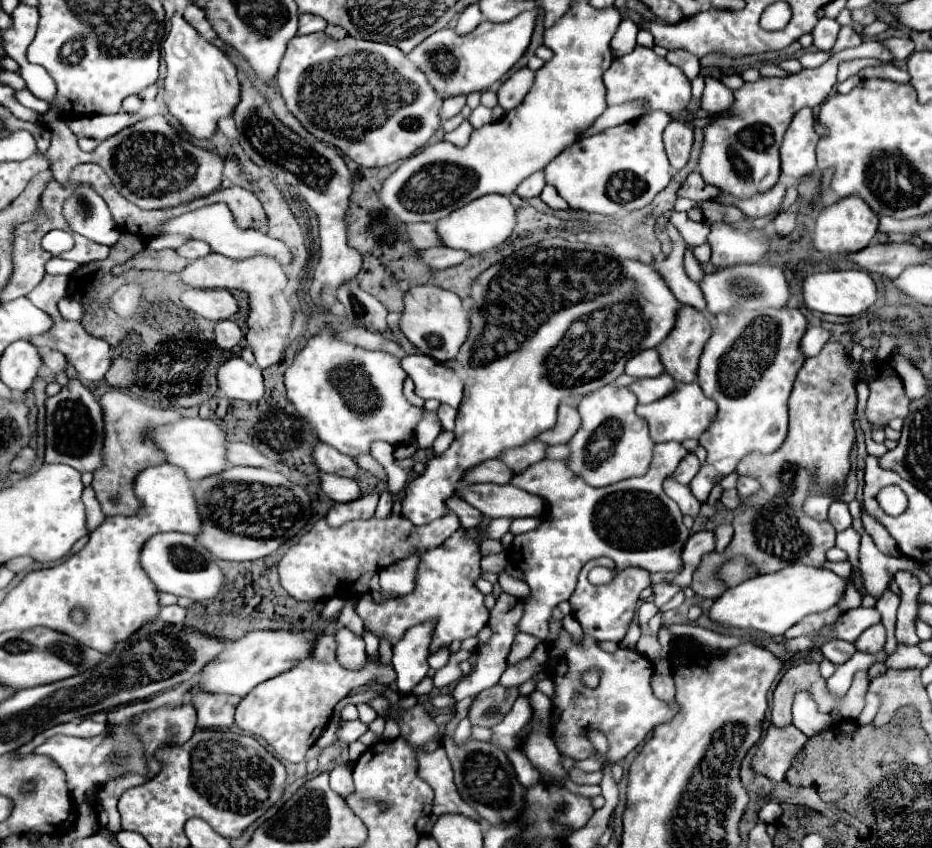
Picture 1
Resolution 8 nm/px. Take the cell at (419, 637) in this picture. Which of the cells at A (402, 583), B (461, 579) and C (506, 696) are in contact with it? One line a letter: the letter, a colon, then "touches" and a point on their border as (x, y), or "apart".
A: apart
B: touches (419, 623)
C: apart

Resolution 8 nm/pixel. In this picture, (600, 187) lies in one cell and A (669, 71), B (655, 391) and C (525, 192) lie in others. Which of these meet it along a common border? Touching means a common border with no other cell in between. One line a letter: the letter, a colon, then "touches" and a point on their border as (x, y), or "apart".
A: touches (660, 110)
B: apart
C: touches (544, 177)

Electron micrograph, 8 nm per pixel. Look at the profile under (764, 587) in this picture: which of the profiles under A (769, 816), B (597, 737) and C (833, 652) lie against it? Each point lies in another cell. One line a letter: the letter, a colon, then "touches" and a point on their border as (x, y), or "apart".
A: apart
B: apart
C: apart

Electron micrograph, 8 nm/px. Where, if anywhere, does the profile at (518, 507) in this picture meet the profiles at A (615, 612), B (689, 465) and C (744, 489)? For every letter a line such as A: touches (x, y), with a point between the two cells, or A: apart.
A: apart
B: apart
C: apart

